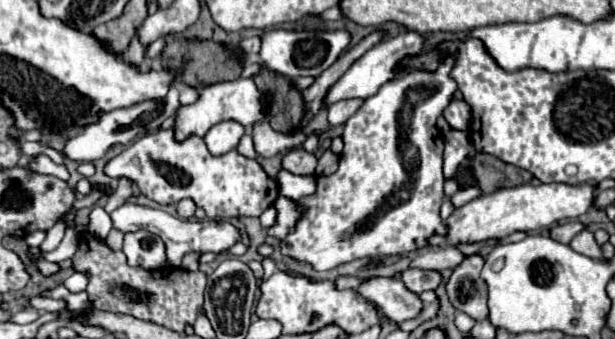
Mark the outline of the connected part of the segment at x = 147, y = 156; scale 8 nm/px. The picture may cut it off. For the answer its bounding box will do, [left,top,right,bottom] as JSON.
[103,129,279,219]

